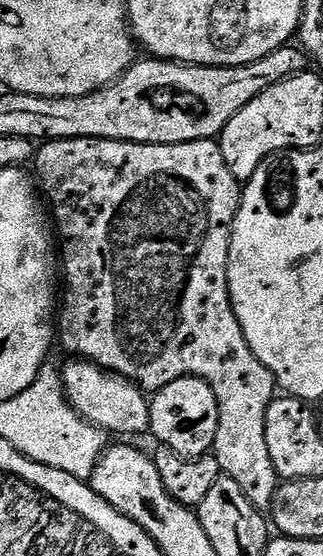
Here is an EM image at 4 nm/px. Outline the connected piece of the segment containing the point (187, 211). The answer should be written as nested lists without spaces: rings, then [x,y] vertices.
[[[62,139],[41,144],[34,158],[35,165],[38,185],[50,206],[50,213],[54,218],[54,229],[58,234],[59,244],[62,246],[64,306],[61,309],[59,306],[58,309],[59,344],[61,341],[65,351],[72,353],[68,355],[73,358],[92,361],[100,368],[108,370],[109,373],[116,373],[128,381],[135,381],[145,391],[161,389],[166,387],[166,383],[174,383],[174,379],[183,377],[197,377],[210,383],[220,404],[220,422],[214,456],[220,464],[221,474],[234,479],[234,483],[242,487],[242,495],[250,499],[255,509],[271,510],[278,478],[274,471],[274,463],[270,463],[270,450],[266,447],[266,411],[277,396],[278,386],[272,372],[257,359],[254,351],[250,351],[250,343],[246,343],[246,335],[242,335],[242,327],[234,315],[234,307],[230,299],[228,256],[234,219],[240,206],[242,185],[230,171],[230,167],[226,167],[226,159],[222,159],[219,144],[215,140],[191,141],[177,145],[139,145],[133,141]]]

